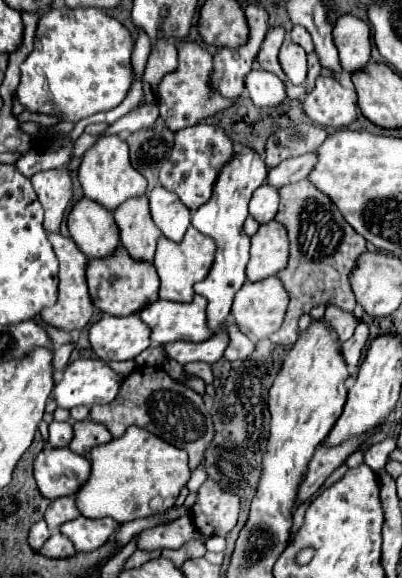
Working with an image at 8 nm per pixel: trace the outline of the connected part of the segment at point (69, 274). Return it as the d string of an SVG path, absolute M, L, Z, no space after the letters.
M51 233L49 241L55 249L57 259L59 259L59 297L57 297L55 305L49 305L47 309L41 309L41 315L43 315L47 325L67 329L67 331L81 331L93 315L93 303L89 299L87 279L85 279L85 267L87 267L89 259L77 249L73 239L65 237L61 233Z

